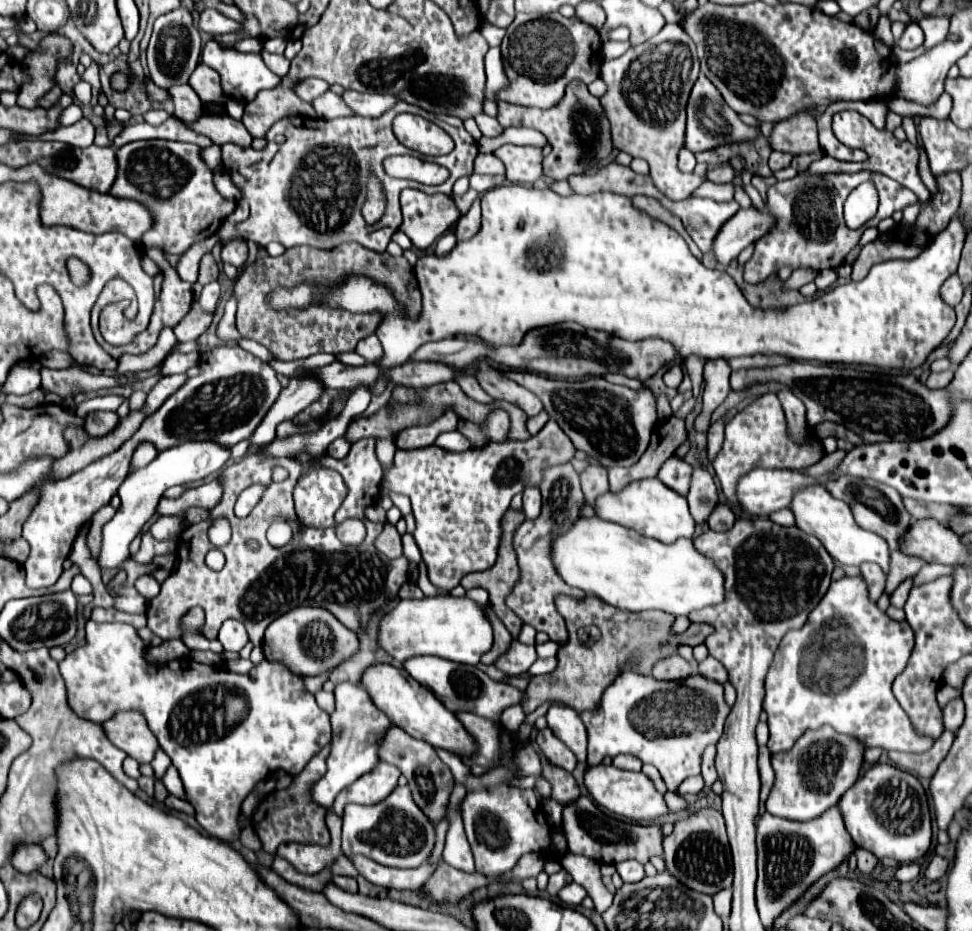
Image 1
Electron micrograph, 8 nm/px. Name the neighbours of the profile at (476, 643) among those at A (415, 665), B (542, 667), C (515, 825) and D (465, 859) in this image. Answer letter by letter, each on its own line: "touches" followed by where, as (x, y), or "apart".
A: touches (442, 658)
B: apart
C: apart
D: apart

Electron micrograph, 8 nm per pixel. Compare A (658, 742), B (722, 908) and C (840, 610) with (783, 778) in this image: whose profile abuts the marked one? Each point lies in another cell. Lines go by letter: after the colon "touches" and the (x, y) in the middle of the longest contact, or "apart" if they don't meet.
A: apart
B: apart
C: touches (818, 729)

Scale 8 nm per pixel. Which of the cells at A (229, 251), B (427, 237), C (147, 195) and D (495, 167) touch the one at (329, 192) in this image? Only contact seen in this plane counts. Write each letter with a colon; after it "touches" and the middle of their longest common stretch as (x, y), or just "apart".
A: touches (235, 239)
B: touches (417, 190)
C: touches (226, 218)
D: touches (473, 162)

